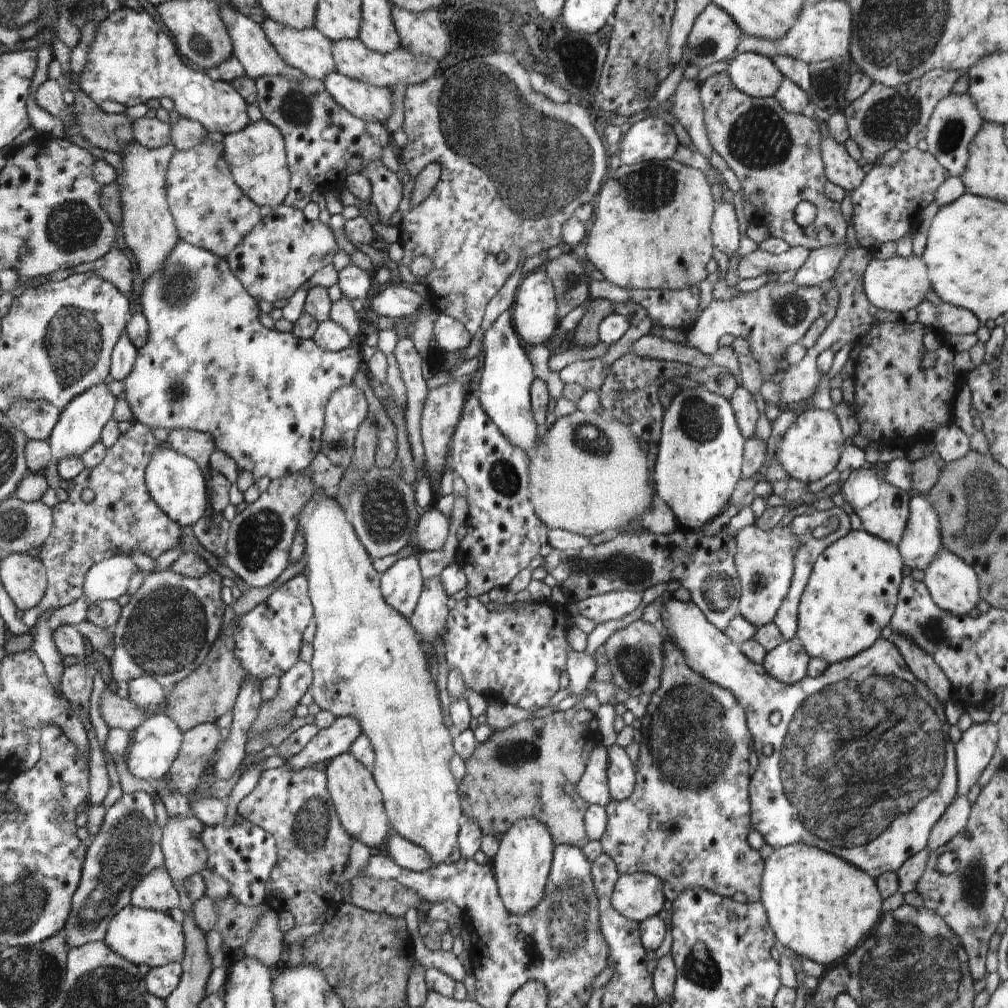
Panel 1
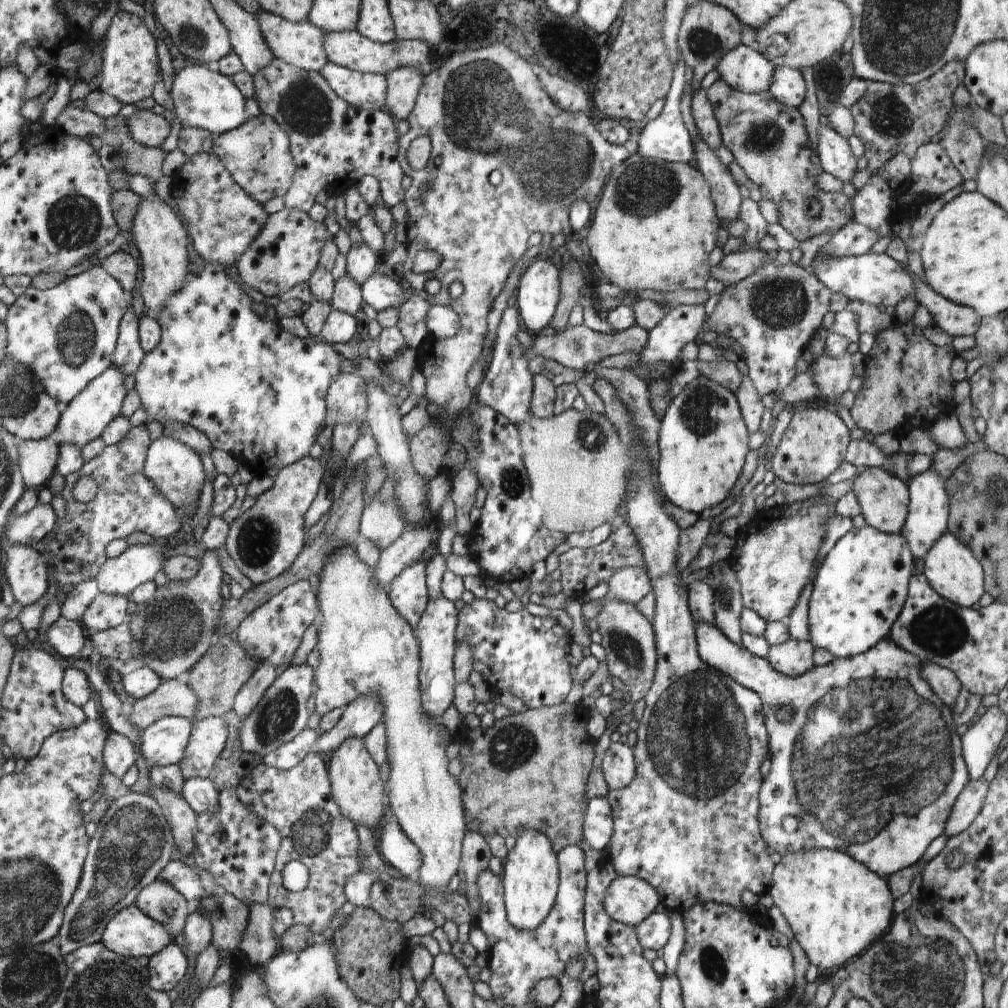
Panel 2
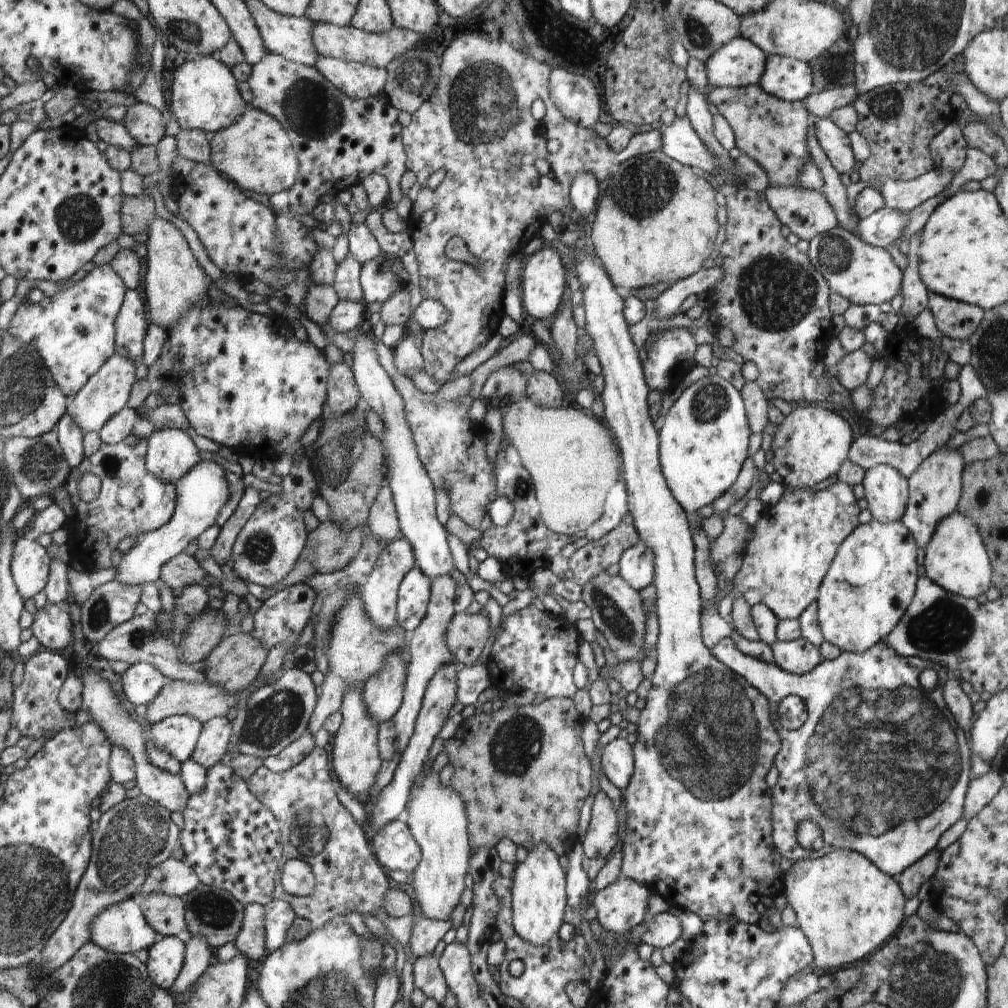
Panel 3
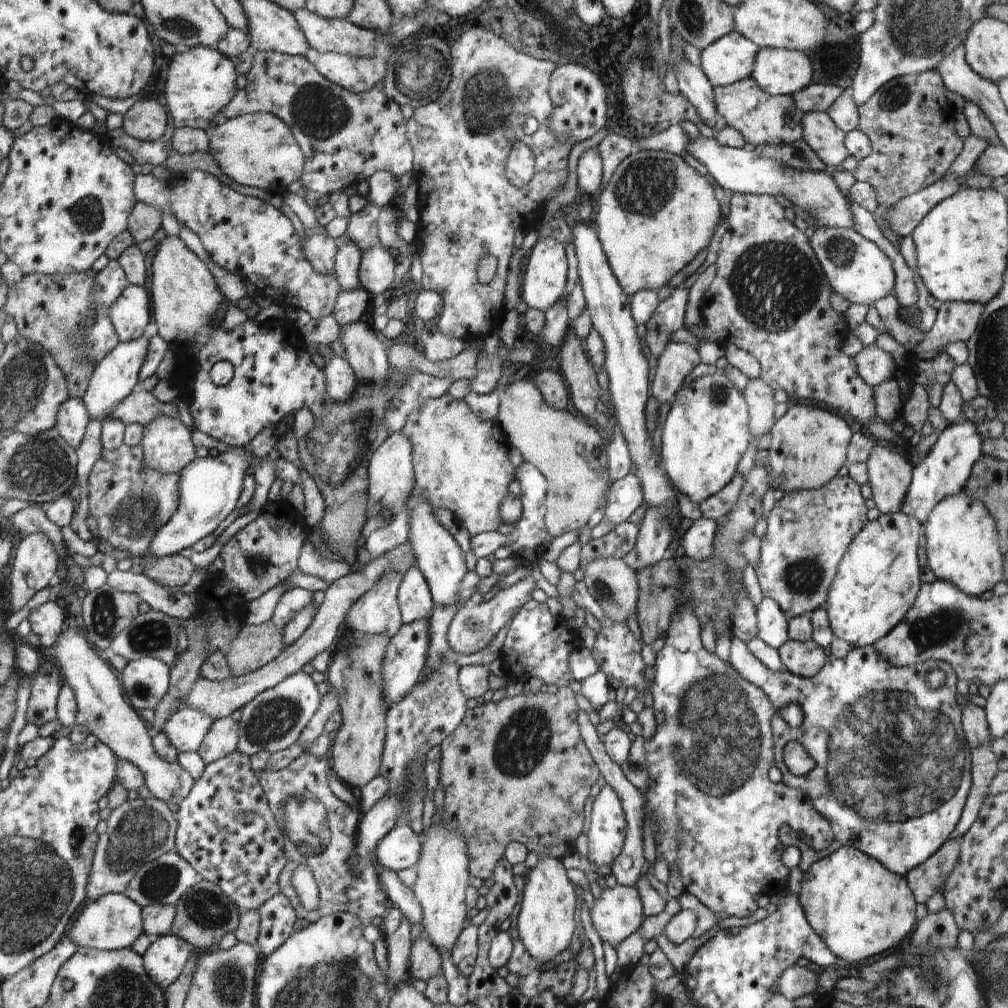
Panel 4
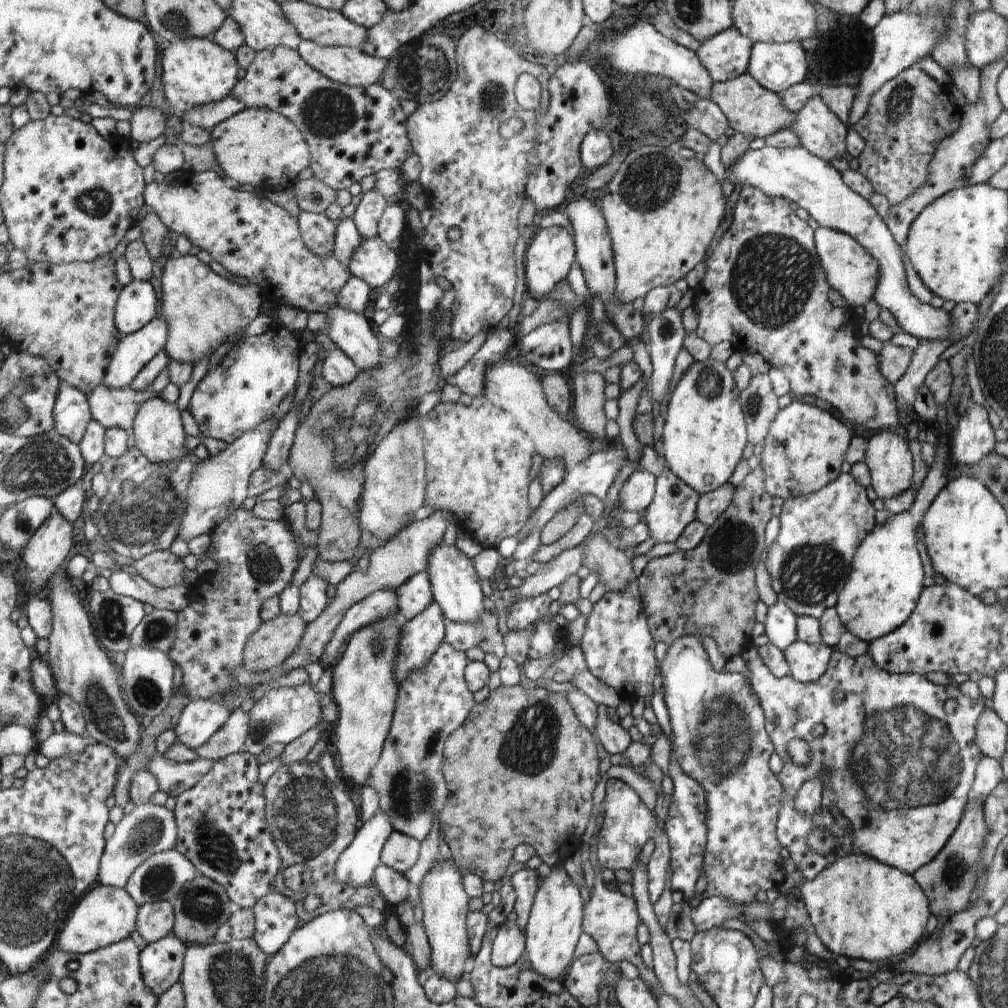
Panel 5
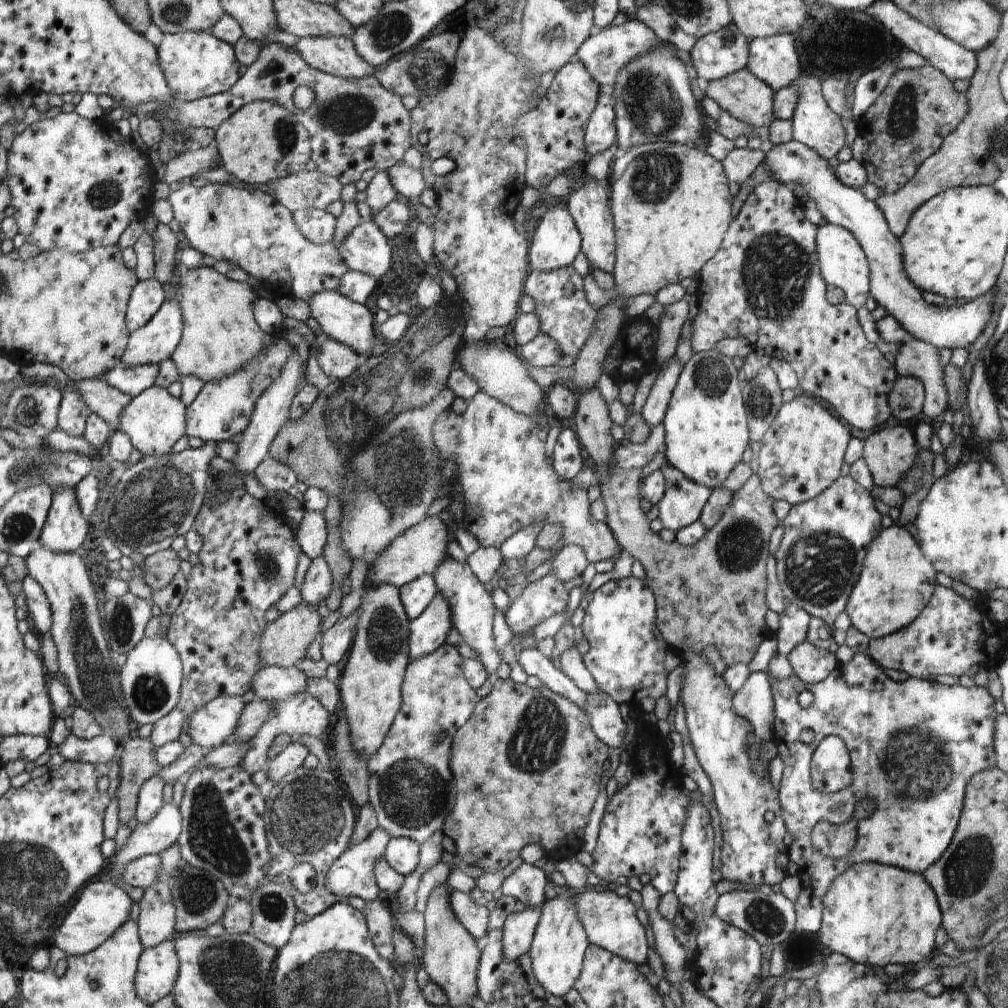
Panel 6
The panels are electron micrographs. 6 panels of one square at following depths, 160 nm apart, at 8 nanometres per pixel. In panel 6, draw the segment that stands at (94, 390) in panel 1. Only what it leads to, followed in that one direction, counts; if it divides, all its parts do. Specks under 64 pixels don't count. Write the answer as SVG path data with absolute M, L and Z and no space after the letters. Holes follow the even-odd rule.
M178 297L166 301L160 312L142 329L130 333L129 346L121 362L124 366L158 365L171 359L181 344L185 332L185 314Z

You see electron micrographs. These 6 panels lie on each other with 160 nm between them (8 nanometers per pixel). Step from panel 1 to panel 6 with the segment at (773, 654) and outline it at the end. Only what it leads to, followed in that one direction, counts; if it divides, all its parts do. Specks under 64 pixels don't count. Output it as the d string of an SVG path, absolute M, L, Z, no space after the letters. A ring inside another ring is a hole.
M809 641L798 644L787 658L793 674L808 685L816 685L826 680L839 664L835 654L818 649Z

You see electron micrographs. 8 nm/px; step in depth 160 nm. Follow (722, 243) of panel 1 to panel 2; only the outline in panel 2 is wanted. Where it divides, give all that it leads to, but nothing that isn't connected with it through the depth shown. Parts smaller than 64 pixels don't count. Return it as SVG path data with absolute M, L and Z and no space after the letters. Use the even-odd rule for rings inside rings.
M699 135L694 146L693 158L697 160L697 168L705 176L710 187L716 214L722 222L722 227L726 228L724 223L736 222L739 219L742 195L728 174L727 166L720 162L714 154L715 151L700 139Z

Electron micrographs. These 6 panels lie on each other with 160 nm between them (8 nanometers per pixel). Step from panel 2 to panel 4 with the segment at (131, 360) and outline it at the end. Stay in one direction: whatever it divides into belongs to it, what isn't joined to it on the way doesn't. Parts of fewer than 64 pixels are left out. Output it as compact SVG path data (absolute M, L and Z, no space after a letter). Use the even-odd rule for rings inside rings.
M130 286L114 302L109 318L120 336L120 342L136 340L144 335L144 328L150 322L150 300L144 286Z

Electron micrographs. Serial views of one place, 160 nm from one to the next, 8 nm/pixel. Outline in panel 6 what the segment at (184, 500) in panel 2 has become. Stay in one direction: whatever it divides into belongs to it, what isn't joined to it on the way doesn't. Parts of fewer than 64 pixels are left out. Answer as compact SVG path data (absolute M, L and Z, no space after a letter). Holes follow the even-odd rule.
M153 385L124 406L118 420L118 431L124 432L134 449L139 450L142 455L162 456L169 454L172 446L184 436L184 414L188 414L184 410L184 403L178 398L172 398L166 389Z

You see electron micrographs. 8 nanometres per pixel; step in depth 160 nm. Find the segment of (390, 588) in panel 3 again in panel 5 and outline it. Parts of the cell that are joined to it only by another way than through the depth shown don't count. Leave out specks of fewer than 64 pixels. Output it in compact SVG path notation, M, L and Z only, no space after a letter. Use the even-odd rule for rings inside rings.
M378 590L370 596L366 596L364 600L354 604L352 608L344 614L344 618L336 629L330 642L324 646L324 654L318 658L318 661L328 664L332 668L331 662L337 657L342 644L346 644L346 640L356 630L364 628L366 624L372 624L374 620L382 620L386 616L392 616L404 624L405 618L401 615L397 602L397 594L392 590Z

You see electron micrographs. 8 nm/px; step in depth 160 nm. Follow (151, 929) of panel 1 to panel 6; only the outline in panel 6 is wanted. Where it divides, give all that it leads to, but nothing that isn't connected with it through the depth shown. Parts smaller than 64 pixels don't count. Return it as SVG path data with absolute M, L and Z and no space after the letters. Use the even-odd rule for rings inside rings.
M98 879L90 882L69 908L66 917L62 918L61 924L52 931L50 946L57 947L70 955L93 953L125 925L130 910L132 910L132 900L120 886L108 880Z

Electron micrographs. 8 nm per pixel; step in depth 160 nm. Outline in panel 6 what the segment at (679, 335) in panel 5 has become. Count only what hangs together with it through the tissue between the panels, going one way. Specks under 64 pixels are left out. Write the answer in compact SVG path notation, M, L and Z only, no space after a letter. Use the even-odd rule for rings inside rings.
M674 357L660 368L656 383L652 386L641 413L651 429L663 423L682 368L683 365Z

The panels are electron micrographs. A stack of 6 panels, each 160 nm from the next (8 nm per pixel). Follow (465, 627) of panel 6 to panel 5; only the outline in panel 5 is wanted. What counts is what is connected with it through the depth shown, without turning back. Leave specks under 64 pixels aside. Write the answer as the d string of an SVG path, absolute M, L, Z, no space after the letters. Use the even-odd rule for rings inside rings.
M442 542L432 548L432 554L428 558L427 574L430 578L434 601L440 604L447 622L476 624L485 614L483 602L486 596L485 592L480 590L474 568L472 560L466 558L455 544L448 546Z

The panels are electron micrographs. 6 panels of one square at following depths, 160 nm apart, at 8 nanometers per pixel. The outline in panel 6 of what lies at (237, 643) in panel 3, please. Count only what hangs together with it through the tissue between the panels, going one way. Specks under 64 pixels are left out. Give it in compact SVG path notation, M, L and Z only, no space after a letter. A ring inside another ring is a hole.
M302 600L296 608L280 614L278 620L268 623L261 650L265 665L290 668L296 666L300 660L311 654L312 648L315 648L313 641L320 637L321 627L324 622L317 609L316 606Z

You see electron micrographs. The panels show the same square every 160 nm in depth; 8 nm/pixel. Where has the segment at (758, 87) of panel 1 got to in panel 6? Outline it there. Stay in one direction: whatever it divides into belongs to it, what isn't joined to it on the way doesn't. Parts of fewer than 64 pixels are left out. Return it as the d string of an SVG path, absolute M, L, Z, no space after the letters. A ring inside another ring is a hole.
M733 23L698 38L688 53L695 74L710 82L747 68L749 42Z

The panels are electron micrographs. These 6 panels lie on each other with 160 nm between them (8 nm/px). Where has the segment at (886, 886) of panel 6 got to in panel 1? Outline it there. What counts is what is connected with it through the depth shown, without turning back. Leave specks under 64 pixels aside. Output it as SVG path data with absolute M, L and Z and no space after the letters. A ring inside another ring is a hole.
M798 843L785 847L778 847L776 850L773 850L773 852L763 861L764 864L761 874L760 901L766 910L769 927L772 928L775 938L780 941L780 944L783 944L786 948L794 950L798 957L813 960L814 962L824 966L830 966L830 964L834 964L834 962L840 962L838 960L843 960L843 958L846 957L850 951L853 951L856 946L858 946L858 943L873 929L874 925L877 925L877 922L880 920L883 898L878 892L875 878L872 878L869 874L866 874L866 872L858 867L855 867L853 864L846 862L845 859L820 850L815 846Z

